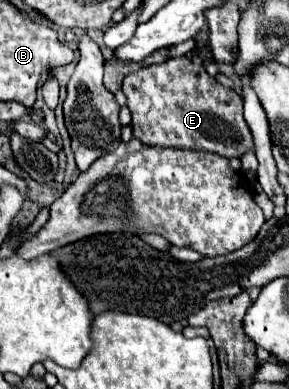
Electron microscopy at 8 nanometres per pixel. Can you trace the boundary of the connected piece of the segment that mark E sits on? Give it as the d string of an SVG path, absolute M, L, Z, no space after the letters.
M172 58L164 64L154 64L148 68L142 68L136 74L128 74L122 84L122 92L128 98L128 108L132 114L132 132L134 138L138 138L146 146L158 146L158 148L192 148L192 150L204 150L204 152L218 152L226 158L242 158L246 152L254 150L250 128L242 116L242 100L240 94L232 88L226 88L216 82L216 78L210 78L204 70L204 66L192 64L188 58Z

